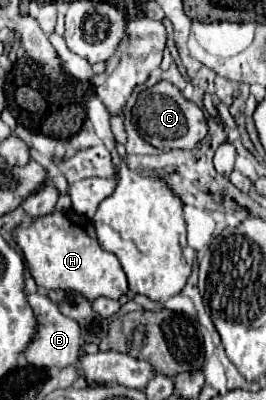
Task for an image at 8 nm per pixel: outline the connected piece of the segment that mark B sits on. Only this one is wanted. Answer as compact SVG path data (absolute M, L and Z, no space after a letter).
M42 292L28 294L28 304L34 310L34 316L36 316L36 322L38 322L38 330L36 330L36 338L30 342L30 346L26 346L22 356L32 366L38 366L38 368L52 368L52 366L66 368L72 362L76 362L78 360L78 352L80 352L80 344L82 344L78 322L74 322L72 318L66 318L58 310L58 306Z

